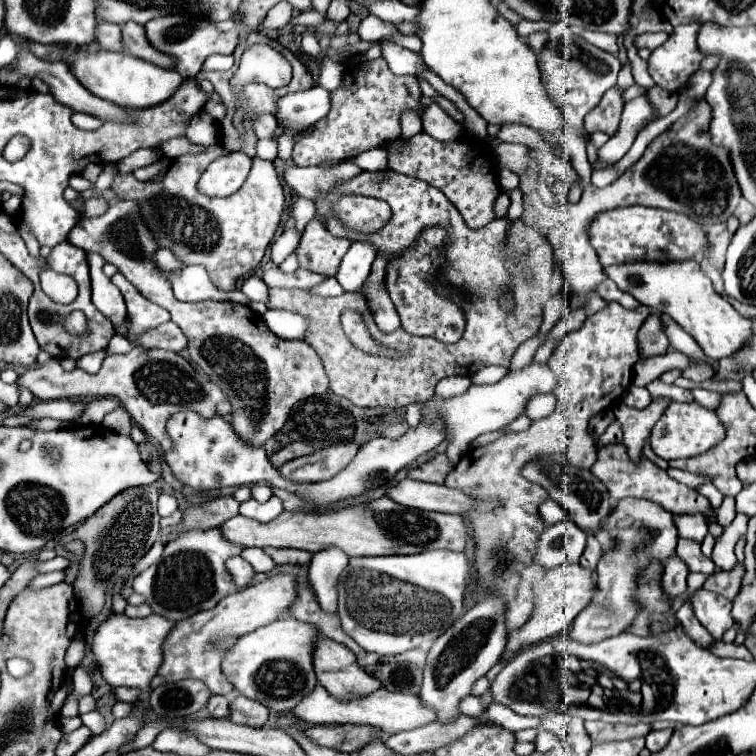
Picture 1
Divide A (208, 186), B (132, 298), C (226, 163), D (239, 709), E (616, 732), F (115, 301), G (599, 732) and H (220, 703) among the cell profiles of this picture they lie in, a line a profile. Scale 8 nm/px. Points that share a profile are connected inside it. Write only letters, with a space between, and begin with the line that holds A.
A C
B
D
E G
F
H

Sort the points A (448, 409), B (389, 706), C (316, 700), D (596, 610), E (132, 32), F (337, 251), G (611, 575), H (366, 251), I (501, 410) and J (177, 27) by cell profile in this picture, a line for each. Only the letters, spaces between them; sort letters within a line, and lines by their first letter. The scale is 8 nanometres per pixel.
A I
B C
D G
E
F
H
J

